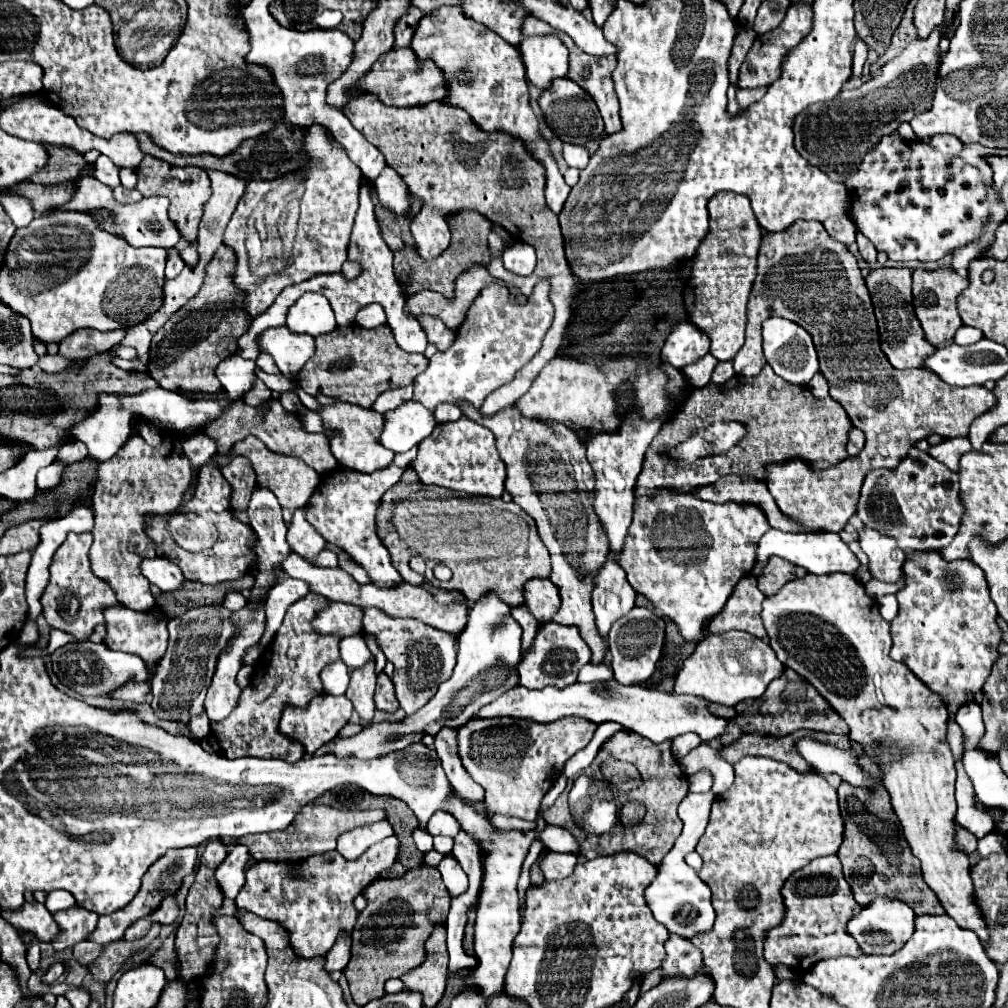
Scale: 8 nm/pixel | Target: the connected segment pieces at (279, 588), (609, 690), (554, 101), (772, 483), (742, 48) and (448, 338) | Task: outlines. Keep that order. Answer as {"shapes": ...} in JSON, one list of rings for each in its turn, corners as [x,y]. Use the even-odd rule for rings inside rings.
{"shapes":[[[[281,581],[277,583],[269,595],[267,595],[267,603],[265,603],[265,611],[267,611],[267,629],[265,635],[261,637],[261,649],[267,649],[269,643],[273,641],[273,637],[277,635],[283,615],[287,611],[287,607],[291,603],[295,603],[297,599],[305,597],[309,593],[309,585],[305,581]]],[[[607,681],[607,683],[575,683],[565,689],[557,687],[545,687],[539,691],[531,691],[525,687],[509,689],[503,693],[497,701],[481,707],[475,717],[485,719],[485,717],[513,717],[513,719],[529,719],[529,721],[555,721],[559,717],[567,715],[577,715],[585,717],[593,723],[603,723],[603,721],[617,721],[621,723],[627,731],[641,733],[643,737],[651,741],[665,741],[665,739],[675,739],[677,735],[683,735],[687,731],[697,733],[705,743],[715,745],[715,737],[719,737],[727,721],[721,717],[713,717],[707,711],[709,701],[703,697],[693,697],[693,695],[675,695],[675,693],[661,693],[653,689],[645,689],[641,685],[621,685],[617,687],[617,681]]],[[[569,77],[553,79],[549,89],[539,95],[539,107],[545,115],[545,123],[549,125],[549,129],[565,143],[587,143],[603,133],[603,121],[595,101]]],[[[795,221],[785,231],[767,233],[763,237],[761,249],[759,249],[759,265],[757,265],[757,277],[749,295],[747,305],[747,337],[745,345],[733,359],[735,373],[743,377],[755,377],[761,373],[765,361],[763,349],[761,349],[761,323],[767,317],[783,317],[789,321],[795,321],[801,325],[815,343],[821,373],[829,381],[829,395],[835,397],[843,409],[847,411],[851,423],[859,427],[865,433],[865,447],[859,455],[847,457],[835,467],[827,467],[817,471],[803,459],[787,459],[765,465],[767,473],[767,487],[781,509],[785,517],[795,521],[797,525],[803,525],[811,531],[833,531],[839,533],[849,519],[855,515],[859,489],[863,485],[865,475],[871,469],[895,469],[915,447],[917,441],[927,439],[931,433],[941,435],[943,439],[953,437],[967,437],[971,421],[985,413],[985,409],[991,409],[997,401],[993,393],[985,387],[973,385],[973,387],[955,387],[945,383],[937,373],[931,369],[895,369],[885,353],[881,351],[879,343],[879,329],[877,319],[873,313],[873,305],[869,299],[869,291],[865,287],[865,279],[861,275],[861,269],[857,265],[855,255],[837,239],[833,239],[825,227],[819,221]]],[[[745,27],[739,29],[739,35],[735,37],[735,43],[733,43],[733,51],[731,51],[731,57],[729,57],[729,77],[731,77],[731,83],[735,85],[737,83],[737,73],[739,73],[739,67],[745,59],[745,55],[749,53],[753,41],[755,41],[757,33],[755,31],[747,31]]],[[[419,317],[419,321],[421,321],[421,325],[429,337],[429,343],[435,343],[439,351],[445,351],[453,343],[455,333],[449,331],[443,325],[443,321],[437,321],[435,317]]]]}

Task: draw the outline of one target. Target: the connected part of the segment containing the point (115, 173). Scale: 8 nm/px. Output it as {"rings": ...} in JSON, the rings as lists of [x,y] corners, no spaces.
{"rings":[[[99,155],[99,159],[95,161],[95,169],[97,169],[97,173],[93,175],[95,179],[103,181],[111,189],[117,187],[117,183],[119,183],[119,167],[113,165],[113,161],[109,161],[109,157]]]}

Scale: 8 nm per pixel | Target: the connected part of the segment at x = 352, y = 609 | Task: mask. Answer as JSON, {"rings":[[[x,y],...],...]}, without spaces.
{"rings":[[[329,601],[311,621],[313,631],[319,635],[335,635],[339,639],[363,635],[361,607]]]}

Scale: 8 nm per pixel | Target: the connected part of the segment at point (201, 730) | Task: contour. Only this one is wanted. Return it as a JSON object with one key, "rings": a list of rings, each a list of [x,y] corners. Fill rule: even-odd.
{"rings":[[[205,713],[197,715],[197,717],[191,717],[185,727],[191,731],[193,737],[199,737],[199,739],[205,739],[209,735],[209,731],[211,731],[209,729],[209,719],[205,717]]]}

